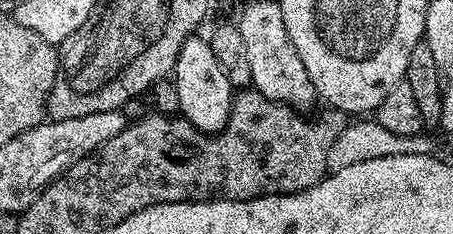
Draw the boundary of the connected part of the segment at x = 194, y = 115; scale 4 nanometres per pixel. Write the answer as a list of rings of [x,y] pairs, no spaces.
[[[191,35],[184,43],[172,70],[172,80],[176,95],[180,95],[181,116],[192,122],[201,133],[213,135],[228,123],[232,90],[228,75],[220,71],[220,63],[216,63],[216,55],[212,55],[209,40],[205,36],[198,36]]]

